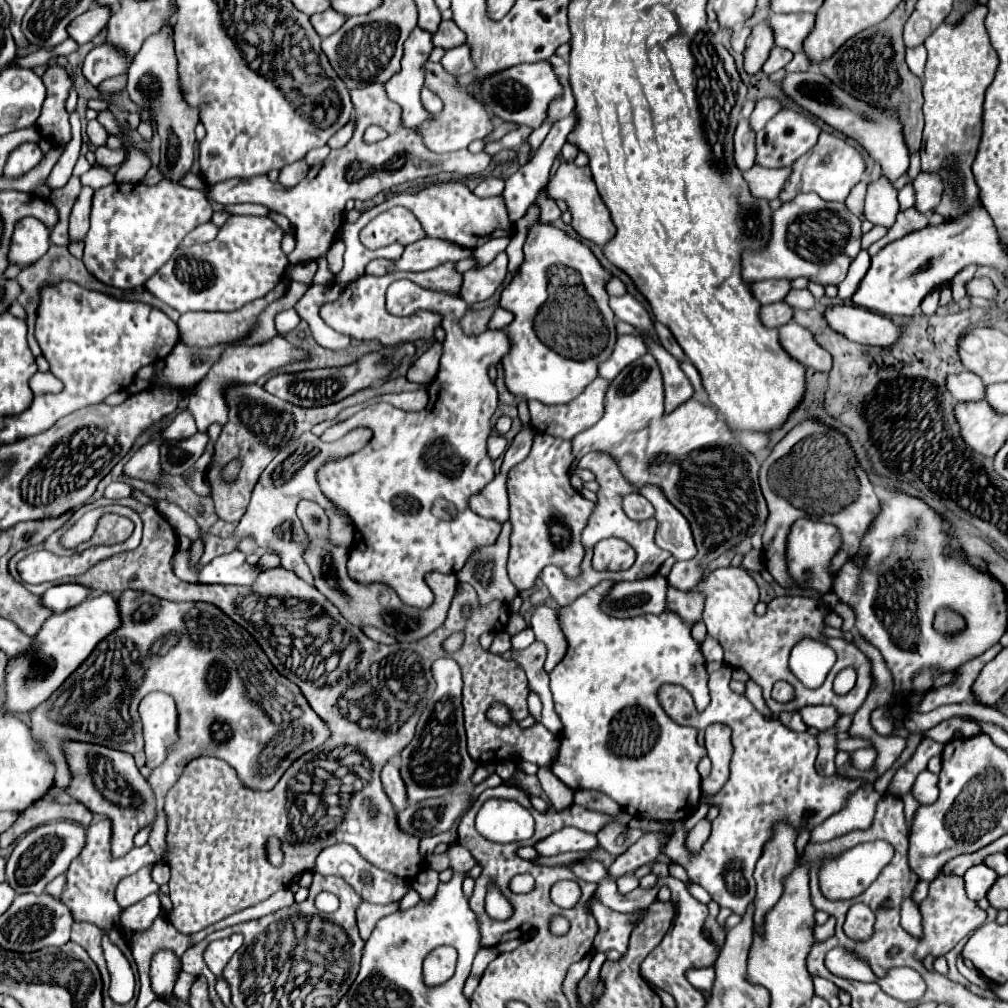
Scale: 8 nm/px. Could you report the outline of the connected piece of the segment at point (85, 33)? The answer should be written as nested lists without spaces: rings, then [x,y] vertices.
[[[93,5],[85,15],[79,15],[77,19],[71,21],[67,33],[71,39],[75,39],[79,45],[89,43],[109,21],[113,15],[113,9],[107,5]]]

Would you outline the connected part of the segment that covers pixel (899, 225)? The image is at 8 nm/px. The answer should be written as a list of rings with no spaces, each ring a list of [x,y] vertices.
[[[911,207],[911,209],[903,211],[903,213],[899,213],[899,215],[897,215],[897,221],[895,221],[895,225],[889,229],[889,233],[879,241],[873,243],[868,248],[868,253],[873,257],[879,250],[885,247],[887,243],[901,239],[901,235],[907,235],[907,233],[911,233],[911,231],[915,231],[915,229],[921,229],[921,227],[927,225],[927,223],[929,223],[927,215],[923,215],[923,213],[917,211],[915,207]]]

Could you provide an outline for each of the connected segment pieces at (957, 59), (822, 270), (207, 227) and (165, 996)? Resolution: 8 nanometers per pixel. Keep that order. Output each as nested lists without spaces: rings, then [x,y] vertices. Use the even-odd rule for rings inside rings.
[[[975,5],[959,23],[939,25],[925,41],[929,55],[923,77],[925,129],[921,145],[921,169],[941,173],[945,181],[945,193],[935,211],[947,221],[965,213],[971,201],[975,203],[979,197],[971,165],[981,139],[985,91],[991,85],[999,65],[997,51],[991,47],[985,29],[987,11],[987,5]]]
[[[801,193],[791,203],[783,203],[773,213],[773,235],[769,241],[769,247],[761,253],[743,253],[743,277],[745,281],[763,281],[763,279],[797,279],[797,277],[809,277],[815,283],[821,285],[839,285],[845,279],[845,273],[849,271],[849,265],[853,257],[861,251],[861,219],[849,213],[845,209],[845,203],[829,203],[823,201],[817,193]]]
[[[209,221],[209,223],[203,223],[203,225],[199,225],[197,229],[193,229],[185,239],[183,239],[183,247],[191,247],[191,245],[195,245],[195,243],[207,243],[207,241],[213,241],[215,237],[217,237],[217,227]]]
[[[157,949],[157,953],[153,953],[153,963],[149,969],[151,989],[165,1003],[171,1003],[173,987],[179,979],[179,971],[181,971],[181,963],[175,953],[169,953],[169,949]]]

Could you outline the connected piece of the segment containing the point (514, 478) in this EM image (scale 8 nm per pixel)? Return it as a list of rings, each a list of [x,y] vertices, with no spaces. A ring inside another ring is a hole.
[[[535,435],[531,455],[511,469],[509,473],[509,503],[511,503],[511,551],[507,561],[507,573],[513,585],[523,591],[531,589],[537,575],[547,565],[559,565],[567,577],[577,577],[583,561],[581,531],[587,525],[589,515],[595,509],[593,501],[587,501],[579,491],[571,487],[571,443],[559,437]]]

